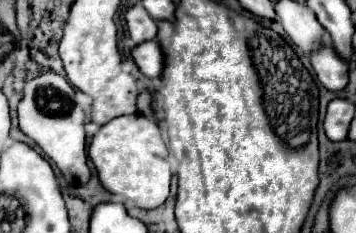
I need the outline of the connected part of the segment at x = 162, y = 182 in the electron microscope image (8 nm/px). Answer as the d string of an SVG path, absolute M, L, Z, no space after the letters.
M124 115L108 121L98 129L88 145L88 157L92 159L98 179L114 195L130 199L140 209L160 207L170 193L170 165L168 147L162 141L158 125L144 115Z

